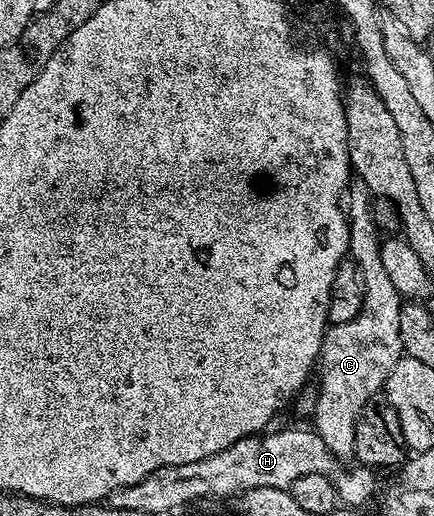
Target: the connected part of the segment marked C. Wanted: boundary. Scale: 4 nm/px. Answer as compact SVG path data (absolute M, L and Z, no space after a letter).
M359 177L353 178L346 192L348 255L360 270L364 282L364 304L354 321L337 323L325 330L318 360L320 392L316 395L316 403L314 402L314 430L337 460L351 460L355 456L358 417L364 406L375 395L381 394L382 388L387 384L388 374L404 355L400 336L402 296L398 289L394 289L394 281L390 281L386 265L382 265L382 235L376 232L371 201L373 202L368 186Z

